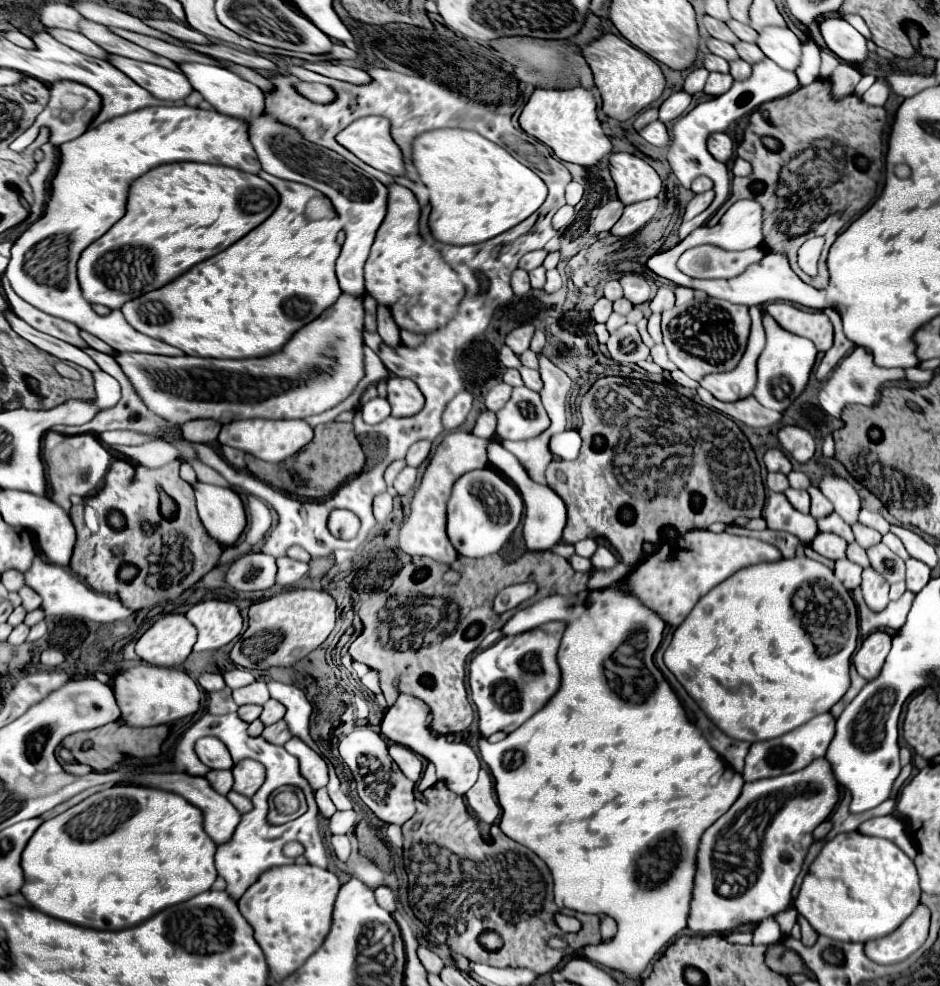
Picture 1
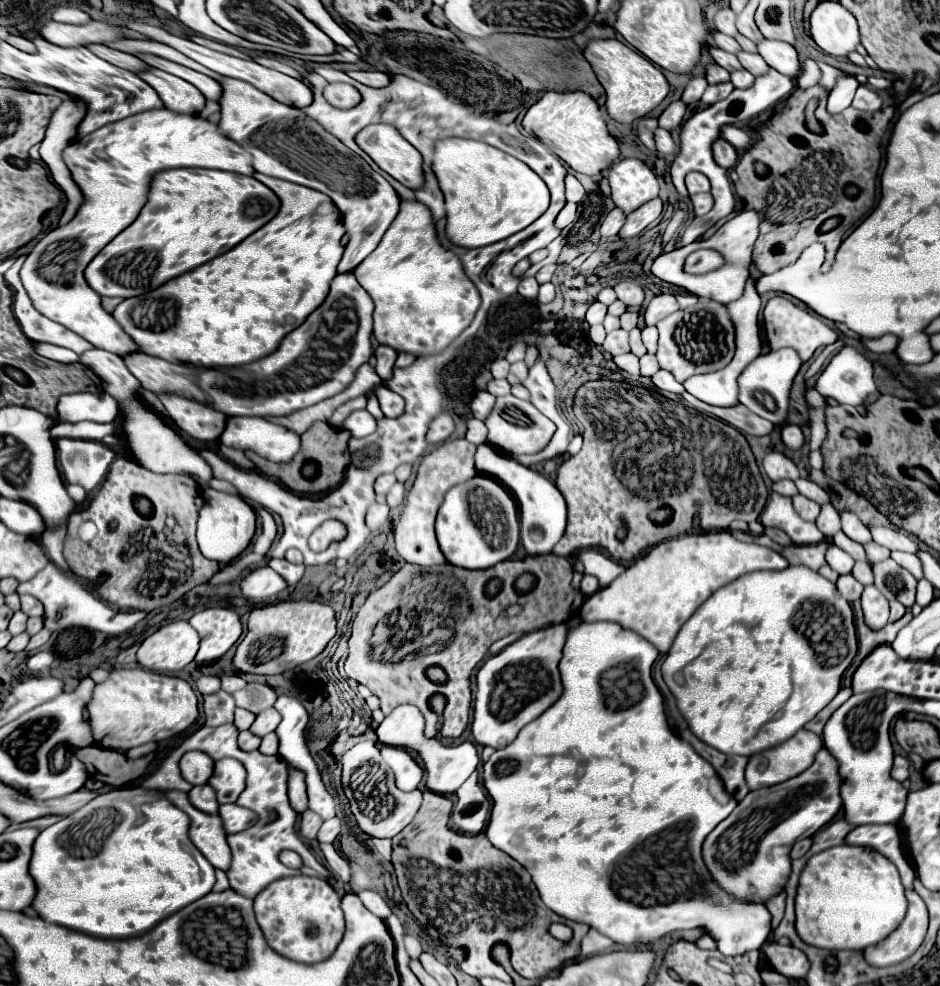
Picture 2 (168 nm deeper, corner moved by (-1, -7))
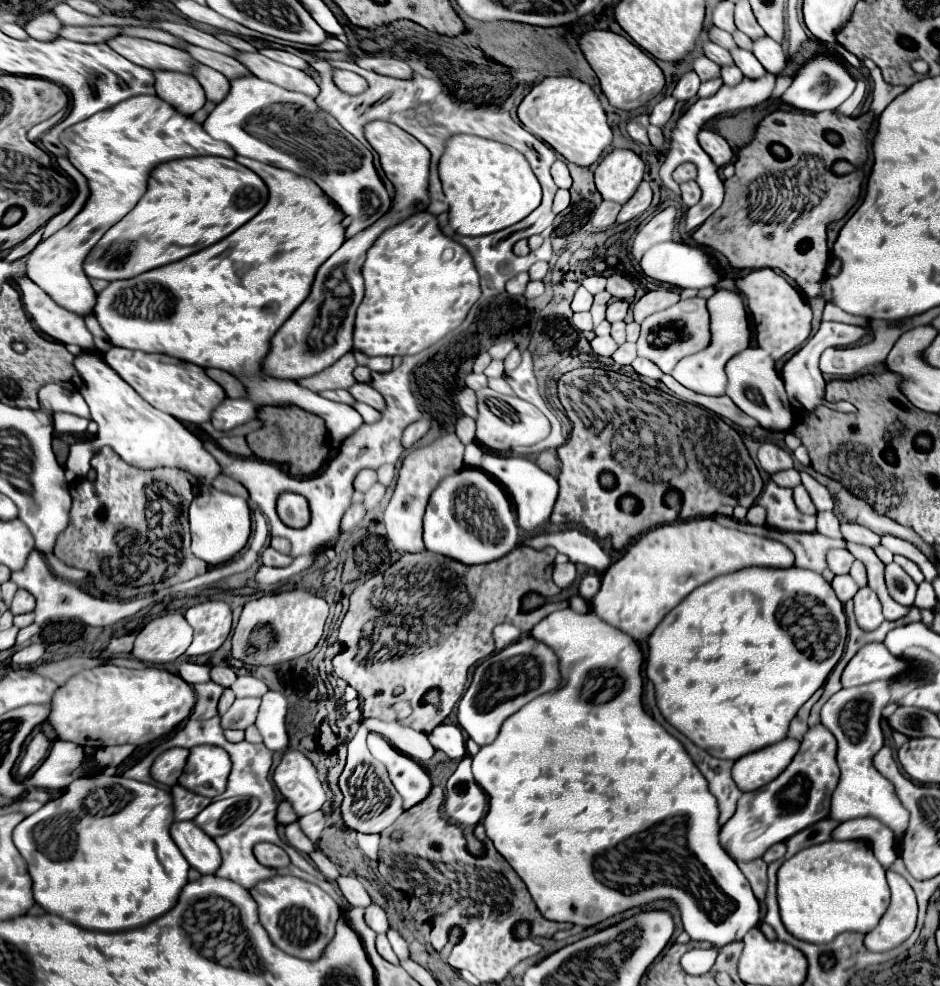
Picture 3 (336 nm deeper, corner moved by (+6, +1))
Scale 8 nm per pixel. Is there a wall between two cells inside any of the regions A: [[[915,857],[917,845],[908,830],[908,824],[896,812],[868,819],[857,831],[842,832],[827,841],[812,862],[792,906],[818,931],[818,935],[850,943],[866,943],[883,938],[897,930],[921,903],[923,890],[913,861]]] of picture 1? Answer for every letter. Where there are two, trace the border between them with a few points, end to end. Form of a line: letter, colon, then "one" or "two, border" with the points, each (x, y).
A: two, border (857, 831), (893, 841), (912, 859)

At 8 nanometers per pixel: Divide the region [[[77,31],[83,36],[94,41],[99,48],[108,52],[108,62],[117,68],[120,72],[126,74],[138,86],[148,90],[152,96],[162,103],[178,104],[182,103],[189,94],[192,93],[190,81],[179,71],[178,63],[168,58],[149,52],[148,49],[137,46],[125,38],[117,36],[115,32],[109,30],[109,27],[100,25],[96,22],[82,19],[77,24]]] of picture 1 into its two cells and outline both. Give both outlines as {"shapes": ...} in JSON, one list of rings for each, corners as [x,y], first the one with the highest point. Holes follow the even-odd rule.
{"shapes":[[[[82,19],[82,21],[77,24],[77,31],[82,33],[83,36],[86,36],[86,38],[89,38],[89,40],[94,41],[94,44],[106,50],[109,55],[123,56],[125,58],[131,58],[132,60],[157,64],[169,70],[179,71],[178,63],[159,56],[158,54],[154,54],[154,52],[149,52],[148,49],[137,46],[137,44],[117,36],[115,32],[109,30],[107,26]]],[[[114,54],[108,55],[107,61],[162,103],[182,103],[193,91],[180,71]]]]}

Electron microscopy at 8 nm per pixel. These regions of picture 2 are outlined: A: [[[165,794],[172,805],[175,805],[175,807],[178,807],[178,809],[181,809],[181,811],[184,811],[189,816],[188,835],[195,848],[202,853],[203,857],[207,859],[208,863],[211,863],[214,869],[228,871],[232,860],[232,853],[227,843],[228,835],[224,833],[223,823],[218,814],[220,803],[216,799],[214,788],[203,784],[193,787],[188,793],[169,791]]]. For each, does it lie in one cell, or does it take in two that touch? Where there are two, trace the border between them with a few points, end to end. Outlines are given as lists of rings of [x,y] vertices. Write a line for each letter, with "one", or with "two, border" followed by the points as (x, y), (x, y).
A: two, border (187, 793), (187, 799), (196, 808), (208, 814), (217, 814)

